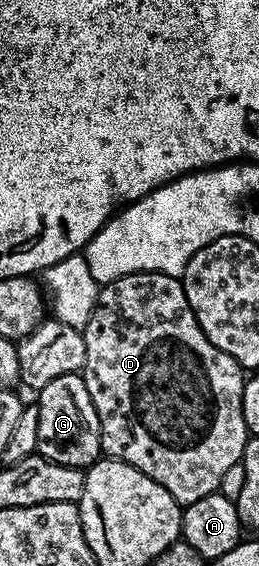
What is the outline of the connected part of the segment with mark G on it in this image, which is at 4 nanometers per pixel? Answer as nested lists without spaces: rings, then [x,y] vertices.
[[[79,373],[58,376],[38,392],[38,444],[40,457],[63,466],[87,468],[101,457],[100,421]]]

